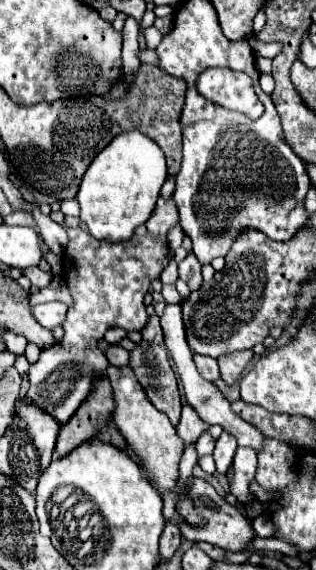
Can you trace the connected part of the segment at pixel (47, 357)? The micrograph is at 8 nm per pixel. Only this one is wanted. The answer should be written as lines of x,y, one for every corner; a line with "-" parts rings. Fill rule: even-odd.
160,197
156,203
156,211
144,225
144,231
140,225
128,241
120,241
120,243
98,241
80,227
66,227
68,245
64,251
64,277
66,277
66,285
70,289
74,303
68,309
66,323
62,325
64,327
62,341
58,345
44,349
40,353
40,359
30,367
30,371
28,371
30,389
26,393
32,403
36,403
40,409
50,413
60,423
66,423
76,413
80,403
84,403
84,399
88,399
92,385
104,377
104,371
110,365
106,355
100,353
100,349
98,349
98,339
104,337
106,329
122,327
126,331
140,331
146,325
148,313
146,313
146,305
144,305
144,295
150,289
150,279
158,277
162,273
162,269
168,265
168,229
174,225
178,225
176,203
172,197
168,197
168,199

